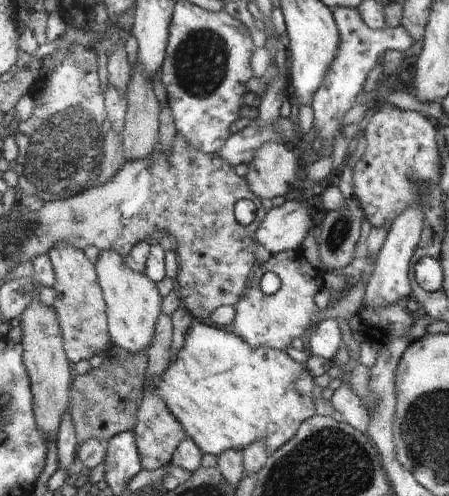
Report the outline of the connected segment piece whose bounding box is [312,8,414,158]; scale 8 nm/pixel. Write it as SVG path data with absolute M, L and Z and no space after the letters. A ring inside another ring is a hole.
M334 8L333 16L340 34L340 46L338 54L332 60L332 66L328 66L328 74L324 82L320 84L320 90L316 90L312 98L312 110L314 114L312 129L315 130L315 147L318 157L331 156L336 144L336 137L341 134L344 127L341 125L345 115L355 106L356 96L364 90L364 84L369 72L378 64L378 59L384 52L406 52L413 46L414 40L408 36L408 32L402 26L396 28L382 28L372 30L360 18L360 14L354 8Z

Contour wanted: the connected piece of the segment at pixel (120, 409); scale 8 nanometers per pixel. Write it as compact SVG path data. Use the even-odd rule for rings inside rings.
M111 344L105 352L104 361L98 368L92 368L86 374L75 374L72 379L68 412L79 443L98 440L106 444L113 436L132 431L136 424L136 412L138 404L142 402L144 378L149 364L147 350L130 354Z

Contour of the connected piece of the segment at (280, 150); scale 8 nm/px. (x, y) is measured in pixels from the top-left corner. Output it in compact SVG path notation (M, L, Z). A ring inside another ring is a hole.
M270 140L270 142L262 144L256 150L256 156L252 158L252 162L246 164L248 173L244 178L248 182L249 190L260 199L286 197L288 192L292 192L296 188L296 182L298 182L298 157L299 155L295 150L282 142Z

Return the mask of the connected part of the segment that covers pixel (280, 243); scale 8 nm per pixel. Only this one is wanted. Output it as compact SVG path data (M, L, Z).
M286 200L282 206L272 208L256 230L256 242L264 246L270 255L288 250L301 250L302 242L312 224L307 200Z

